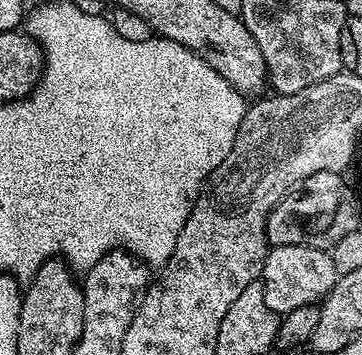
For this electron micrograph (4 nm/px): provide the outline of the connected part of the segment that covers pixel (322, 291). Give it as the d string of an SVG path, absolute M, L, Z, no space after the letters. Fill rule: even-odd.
M282 245L271 248L264 262L262 276L266 305L277 317L283 317L291 310L319 304L325 295L330 294L337 278L334 261L328 251L306 245Z

